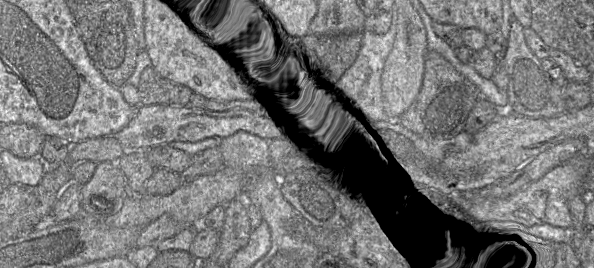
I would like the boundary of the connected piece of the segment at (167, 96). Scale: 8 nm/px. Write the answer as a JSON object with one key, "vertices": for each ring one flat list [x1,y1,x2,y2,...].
{"vertices":[[152,65,143,70,138,90,141,105,187,106,194,93,189,87,162,77]]}

